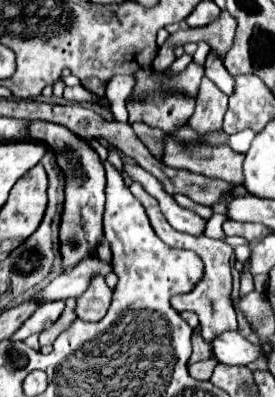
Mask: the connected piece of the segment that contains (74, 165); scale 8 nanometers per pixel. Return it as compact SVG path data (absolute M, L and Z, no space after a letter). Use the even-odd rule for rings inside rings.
M31 122L29 132L35 140L45 142L57 160L65 176L65 202L63 202L63 216L59 224L59 252L63 270L73 268L81 260L89 258L95 252L99 240L103 238L103 212L105 212L105 168L97 152L89 146L89 142L75 136L69 128L51 124L51 122Z

